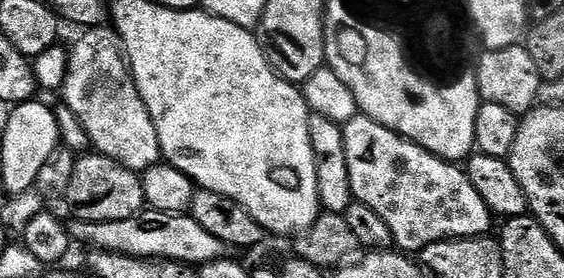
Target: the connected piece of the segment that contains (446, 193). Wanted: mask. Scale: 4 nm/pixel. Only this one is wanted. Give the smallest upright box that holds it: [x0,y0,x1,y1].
[343,115,495,255]

